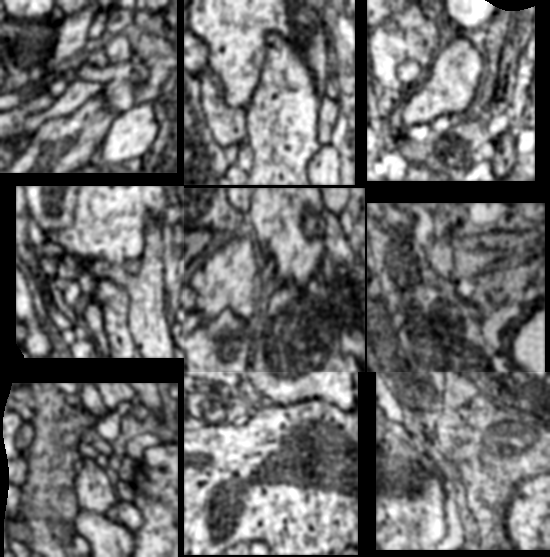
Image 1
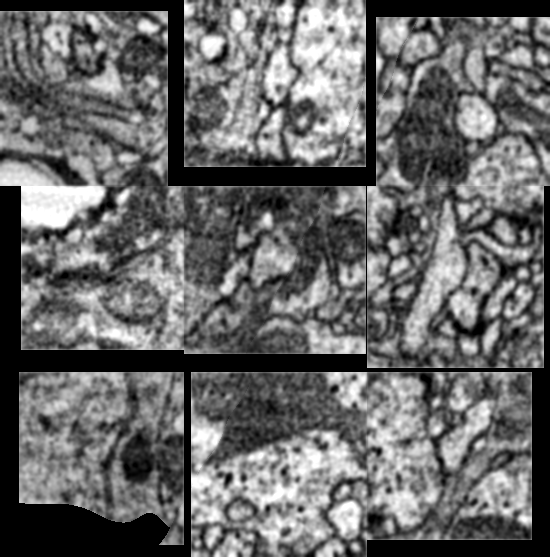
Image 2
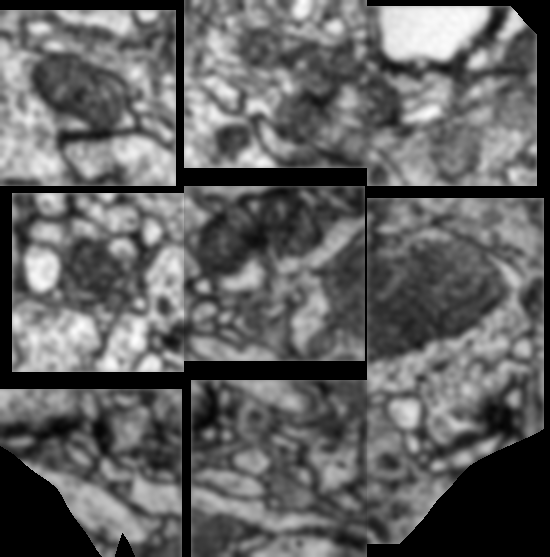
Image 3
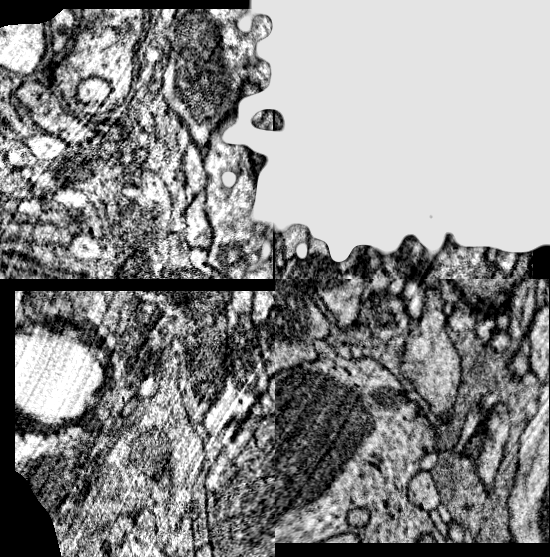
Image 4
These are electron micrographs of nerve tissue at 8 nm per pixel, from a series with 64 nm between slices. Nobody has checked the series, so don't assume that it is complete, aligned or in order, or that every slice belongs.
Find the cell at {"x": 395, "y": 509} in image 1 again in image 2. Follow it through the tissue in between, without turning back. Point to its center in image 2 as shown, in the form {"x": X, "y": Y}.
{"x": 299, "y": 416}

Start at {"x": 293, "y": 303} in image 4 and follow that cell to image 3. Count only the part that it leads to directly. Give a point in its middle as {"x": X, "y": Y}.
{"x": 300, "y": 230}

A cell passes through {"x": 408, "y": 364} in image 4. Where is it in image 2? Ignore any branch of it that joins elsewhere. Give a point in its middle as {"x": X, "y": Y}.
{"x": 444, "y": 271}

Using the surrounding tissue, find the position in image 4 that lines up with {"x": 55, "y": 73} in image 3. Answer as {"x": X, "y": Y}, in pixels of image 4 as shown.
{"x": 191, "y": 23}

